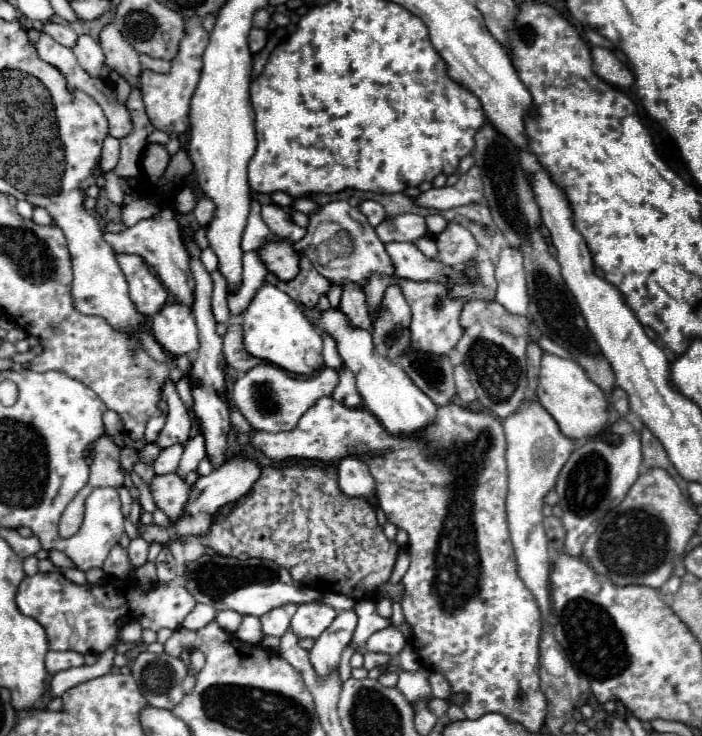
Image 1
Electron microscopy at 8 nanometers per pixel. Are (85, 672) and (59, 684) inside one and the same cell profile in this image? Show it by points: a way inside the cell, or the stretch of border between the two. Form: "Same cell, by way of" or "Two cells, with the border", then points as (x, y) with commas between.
Same cell, by way of (72, 676)

